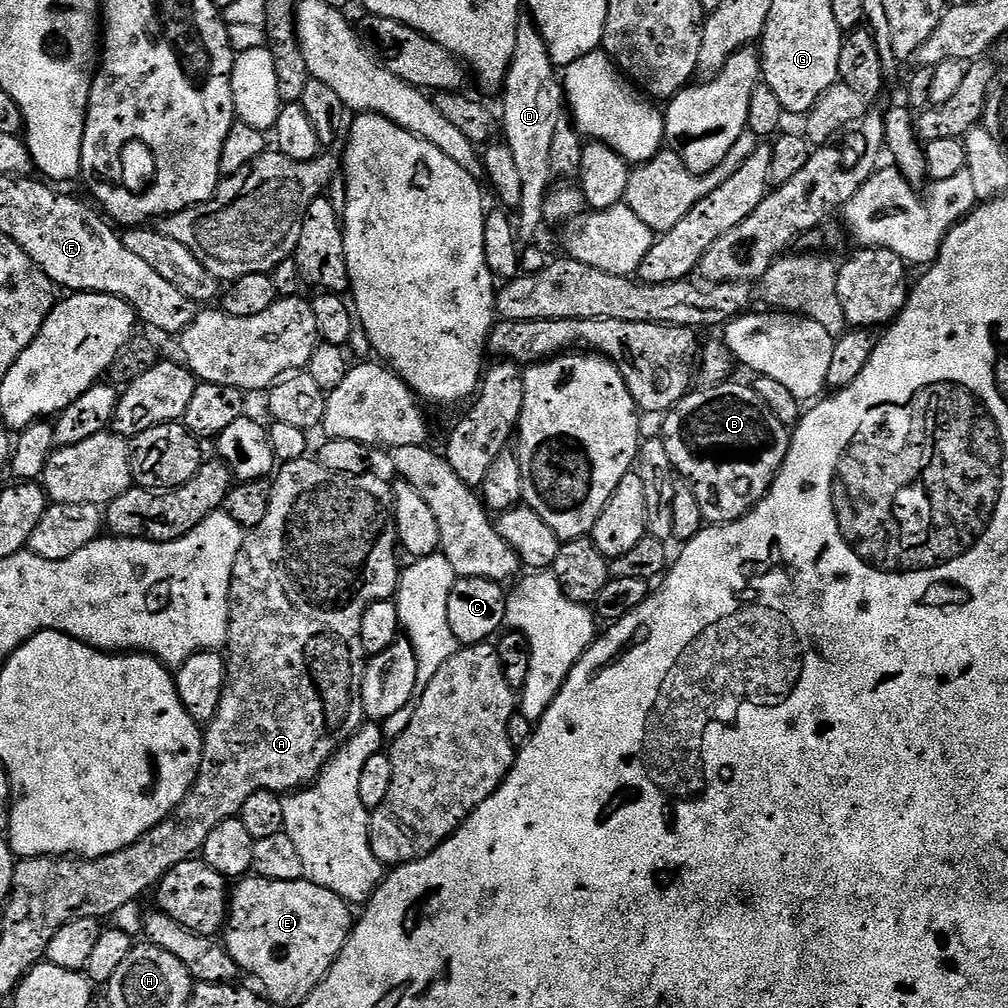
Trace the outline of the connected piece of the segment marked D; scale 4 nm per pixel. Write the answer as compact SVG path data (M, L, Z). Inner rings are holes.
M536 30L525 33L516 43L515 58L505 85L510 88L502 104L505 110L504 138L509 142L508 150L514 154L523 184L524 200L520 210L522 216L516 224L517 239L527 248L542 241L548 231L543 218L543 204L554 180L554 138L563 127L564 112L566 116L563 79L542 33Z

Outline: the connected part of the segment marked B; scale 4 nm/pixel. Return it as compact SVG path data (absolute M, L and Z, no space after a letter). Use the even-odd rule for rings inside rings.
M725 382L715 386L704 386L693 390L667 413L662 439L673 469L685 476L700 503L701 517L709 525L733 524L747 516L761 500L767 496L773 482L780 474L780 468L788 457L788 448L792 444L789 425L783 424L762 402L755 387Z

